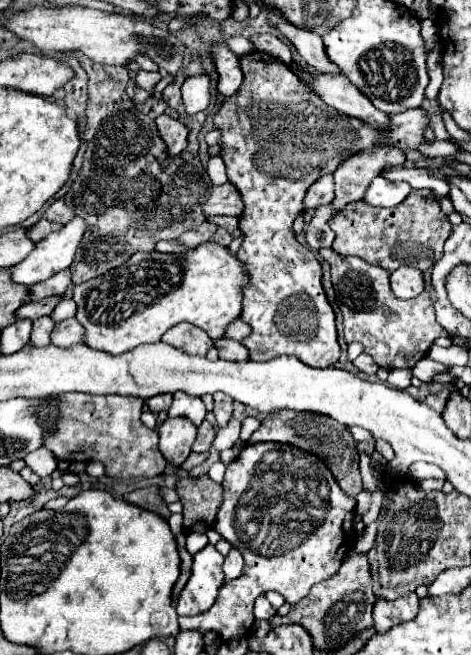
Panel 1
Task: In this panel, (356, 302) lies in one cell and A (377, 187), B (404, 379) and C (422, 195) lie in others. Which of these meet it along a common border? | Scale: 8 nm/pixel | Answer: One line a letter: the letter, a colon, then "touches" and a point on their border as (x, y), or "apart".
A: apart
B: touches (400, 368)
C: touches (361, 259)

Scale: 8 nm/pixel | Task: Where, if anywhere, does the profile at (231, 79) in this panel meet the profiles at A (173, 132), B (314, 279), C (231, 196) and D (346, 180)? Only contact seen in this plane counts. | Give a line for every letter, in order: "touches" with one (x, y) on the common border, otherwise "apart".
A: apart
B: touches (241, 82)
C: apart
D: apart

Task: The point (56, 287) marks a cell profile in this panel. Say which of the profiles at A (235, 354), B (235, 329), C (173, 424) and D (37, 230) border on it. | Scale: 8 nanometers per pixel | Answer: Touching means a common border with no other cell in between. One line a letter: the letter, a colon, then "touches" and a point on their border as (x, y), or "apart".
A: apart
B: apart
C: apart
D: apart

